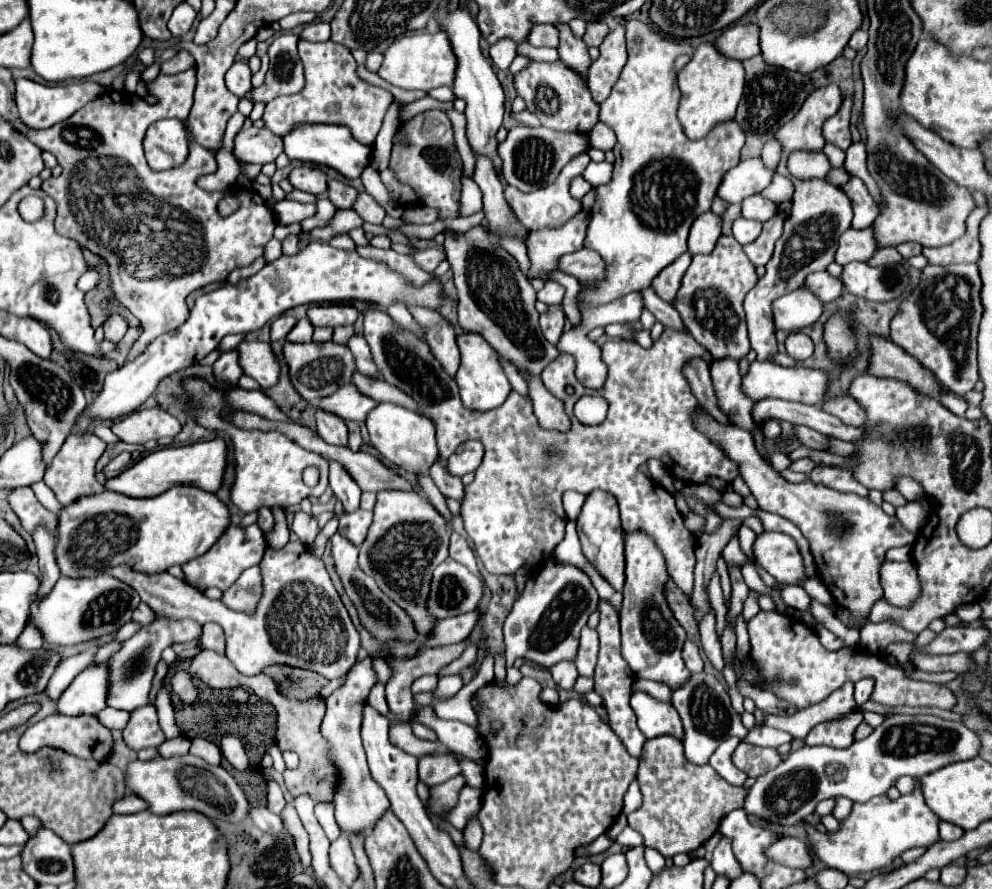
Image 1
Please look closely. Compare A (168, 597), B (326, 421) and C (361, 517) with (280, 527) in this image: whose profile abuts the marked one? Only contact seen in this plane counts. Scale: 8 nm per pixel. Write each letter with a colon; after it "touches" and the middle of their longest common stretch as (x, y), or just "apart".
A: touches (279, 547)
B: apart
C: apart

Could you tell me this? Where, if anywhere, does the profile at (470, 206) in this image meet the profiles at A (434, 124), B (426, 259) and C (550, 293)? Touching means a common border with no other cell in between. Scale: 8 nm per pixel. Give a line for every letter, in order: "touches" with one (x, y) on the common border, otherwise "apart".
A: touches (460, 195)
B: apart
C: apart

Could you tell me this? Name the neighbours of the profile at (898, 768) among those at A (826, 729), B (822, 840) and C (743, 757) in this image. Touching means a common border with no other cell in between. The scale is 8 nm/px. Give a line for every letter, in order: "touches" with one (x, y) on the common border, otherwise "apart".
A: touches (830, 745)
B: touches (869, 799)
C: touches (770, 769)

